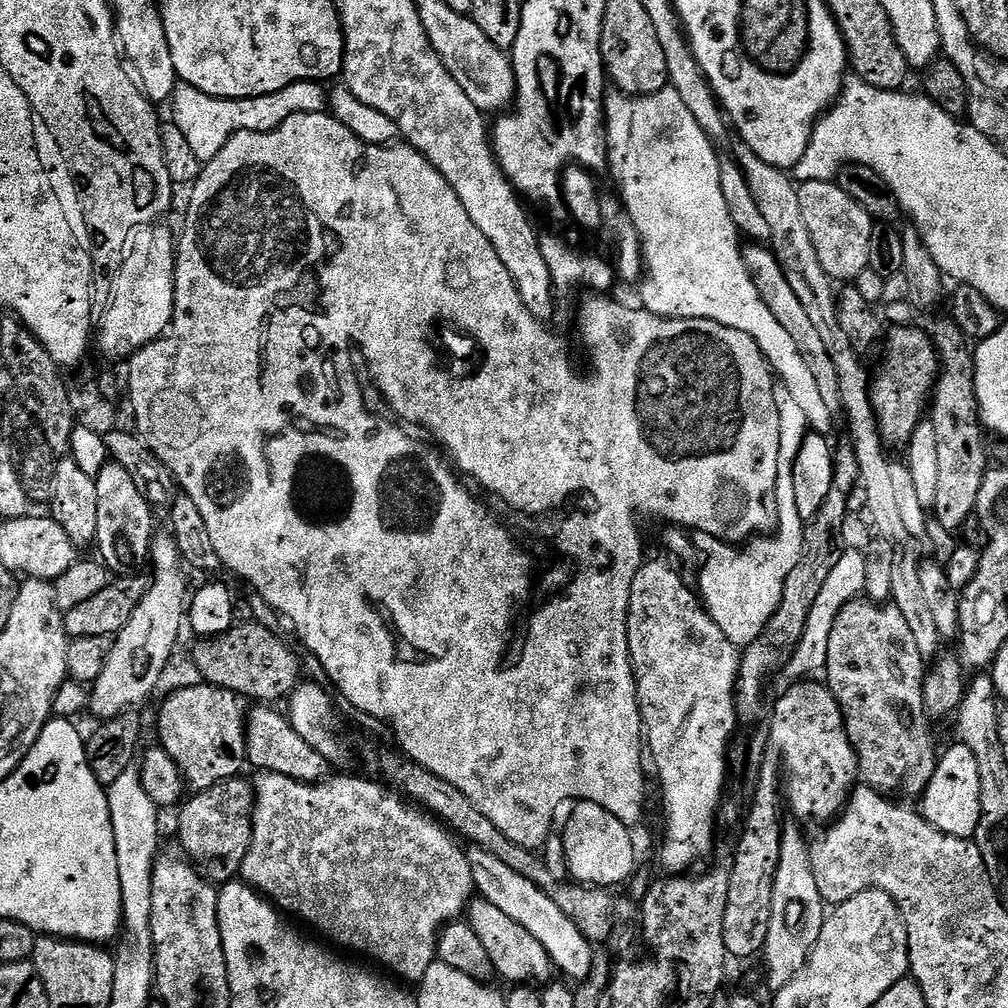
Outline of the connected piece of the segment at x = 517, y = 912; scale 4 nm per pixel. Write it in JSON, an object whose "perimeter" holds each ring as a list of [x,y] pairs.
{"perimeter":[[[469,847],[467,849],[468,861],[470,862],[470,872],[474,874],[474,886],[476,892],[481,896],[481,899],[493,903],[498,907],[498,910],[505,912],[505,915],[509,915],[514,922],[518,925],[525,927],[527,931],[534,938],[537,938],[538,942],[541,942],[542,946],[546,947],[547,952],[551,956],[553,965],[562,973],[567,979],[574,982],[582,982],[585,980],[592,969],[593,962],[596,957],[593,943],[588,940],[580,930],[575,926],[574,922],[570,921],[570,918],[566,914],[562,913],[562,910],[555,905],[554,900],[545,894],[540,887],[535,886],[534,882],[530,882],[528,878],[523,878],[522,874],[517,874],[510,866],[503,865],[498,858],[494,857],[494,854],[489,854],[481,848]]]}

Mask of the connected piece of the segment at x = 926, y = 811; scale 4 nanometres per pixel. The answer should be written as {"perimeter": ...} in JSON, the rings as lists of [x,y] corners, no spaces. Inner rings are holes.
{"perimeter":[[[953,744],[953,748],[948,748],[945,752],[943,749],[936,761],[934,778],[930,778],[930,786],[926,786],[922,797],[922,815],[938,830],[967,840],[975,837],[982,814],[978,762],[965,744]]]}

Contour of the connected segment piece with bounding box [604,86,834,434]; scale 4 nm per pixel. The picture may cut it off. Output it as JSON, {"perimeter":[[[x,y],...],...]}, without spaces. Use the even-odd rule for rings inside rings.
{"perimeter":[[[670,86],[649,96],[629,98],[623,94],[615,95],[609,95],[604,105],[608,168],[620,187],[618,196],[624,211],[640,235],[644,273],[639,285],[639,303],[644,311],[653,312],[667,320],[709,320],[722,326],[730,326],[734,330],[742,330],[742,334],[750,334],[750,338],[754,338],[754,342],[758,342],[763,350],[764,357],[768,359],[768,367],[778,377],[779,383],[790,390],[800,409],[806,413],[809,429],[821,434],[831,433],[834,413],[826,406],[826,402],[822,402],[822,393],[819,392],[806,361],[802,359],[802,354],[798,354],[794,338],[790,338],[790,334],[779,325],[778,318],[770,314],[770,306],[762,302],[758,286],[754,286],[752,276],[748,273],[742,243],[740,244],[741,233],[736,231],[730,218],[730,210],[726,210],[726,198],[722,198],[717,145],[705,134],[702,126],[698,126],[694,114],[690,114],[678,90]]]}

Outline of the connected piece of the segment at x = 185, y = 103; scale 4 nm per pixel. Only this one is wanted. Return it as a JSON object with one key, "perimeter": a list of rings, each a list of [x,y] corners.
{"perimeter":[[[300,80],[297,84],[286,86],[274,94],[255,96],[245,100],[223,100],[217,96],[206,94],[194,86],[183,82],[177,83],[172,91],[170,107],[172,107],[171,123],[182,132],[186,141],[201,162],[207,162],[230,142],[230,138],[239,132],[272,132],[286,118],[294,114],[314,114],[325,111],[330,104],[330,96],[325,85],[315,80]]]}

